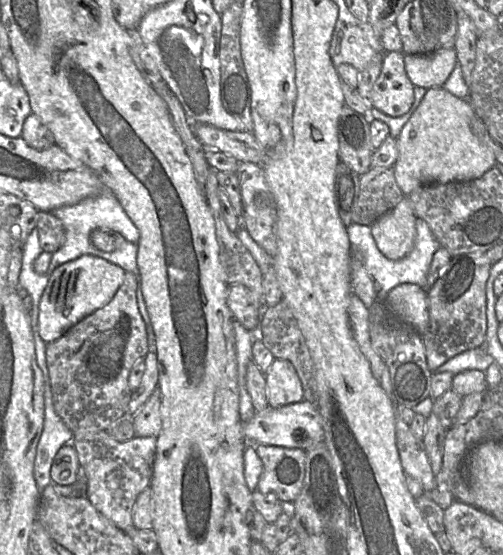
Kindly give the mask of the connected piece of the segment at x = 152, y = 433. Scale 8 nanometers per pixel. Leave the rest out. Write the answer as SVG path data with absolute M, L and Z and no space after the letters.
M158 387L132 417L135 437L156 437L162 428L161 392Z

